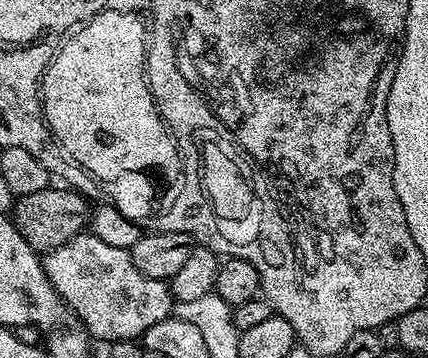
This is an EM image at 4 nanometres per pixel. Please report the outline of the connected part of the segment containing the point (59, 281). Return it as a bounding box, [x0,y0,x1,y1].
[41,234,173,342]

